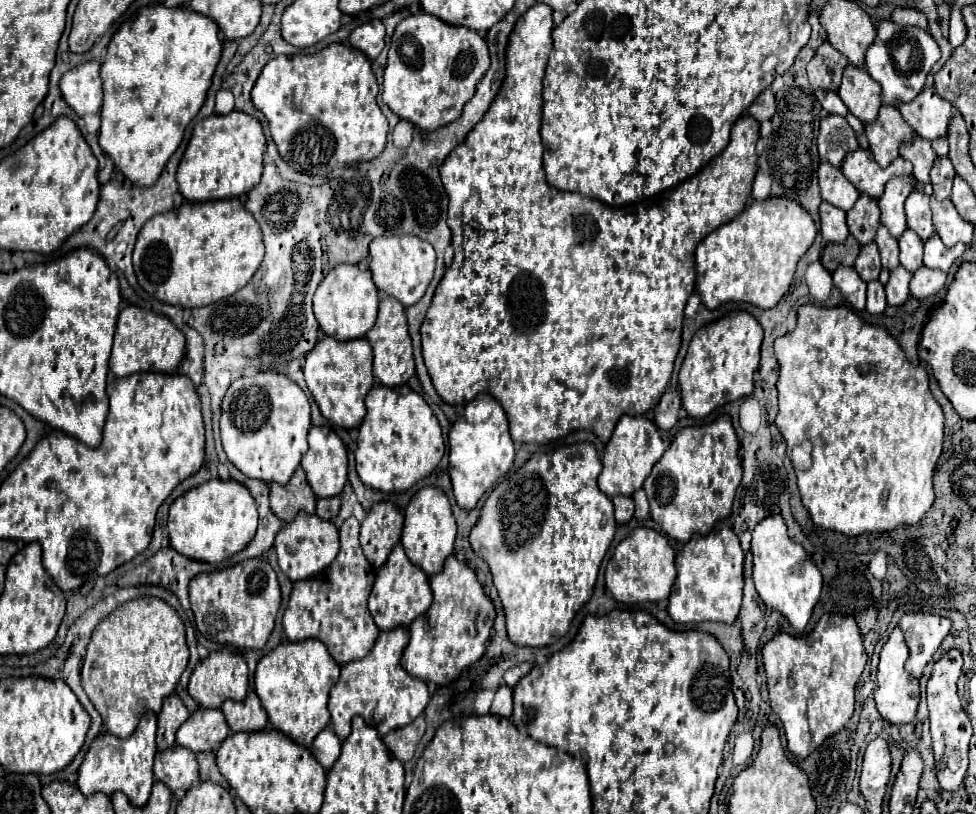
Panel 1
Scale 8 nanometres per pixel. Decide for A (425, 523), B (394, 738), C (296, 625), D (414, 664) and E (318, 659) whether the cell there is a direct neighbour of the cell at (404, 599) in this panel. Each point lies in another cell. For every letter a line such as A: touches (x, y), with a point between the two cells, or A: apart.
A: touches (411, 560)
B: apart
C: touches (367, 607)
D: touches (429, 605)
E: apart

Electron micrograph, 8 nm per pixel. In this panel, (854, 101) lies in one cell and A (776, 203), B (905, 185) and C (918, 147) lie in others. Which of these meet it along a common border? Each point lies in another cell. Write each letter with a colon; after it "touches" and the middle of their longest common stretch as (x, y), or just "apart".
A: apart
B: apart
C: apart

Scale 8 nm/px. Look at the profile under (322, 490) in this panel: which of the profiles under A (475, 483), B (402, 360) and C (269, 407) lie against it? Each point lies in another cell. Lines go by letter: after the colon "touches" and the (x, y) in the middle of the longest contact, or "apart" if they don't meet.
A: apart
B: apart
C: touches (307, 447)

